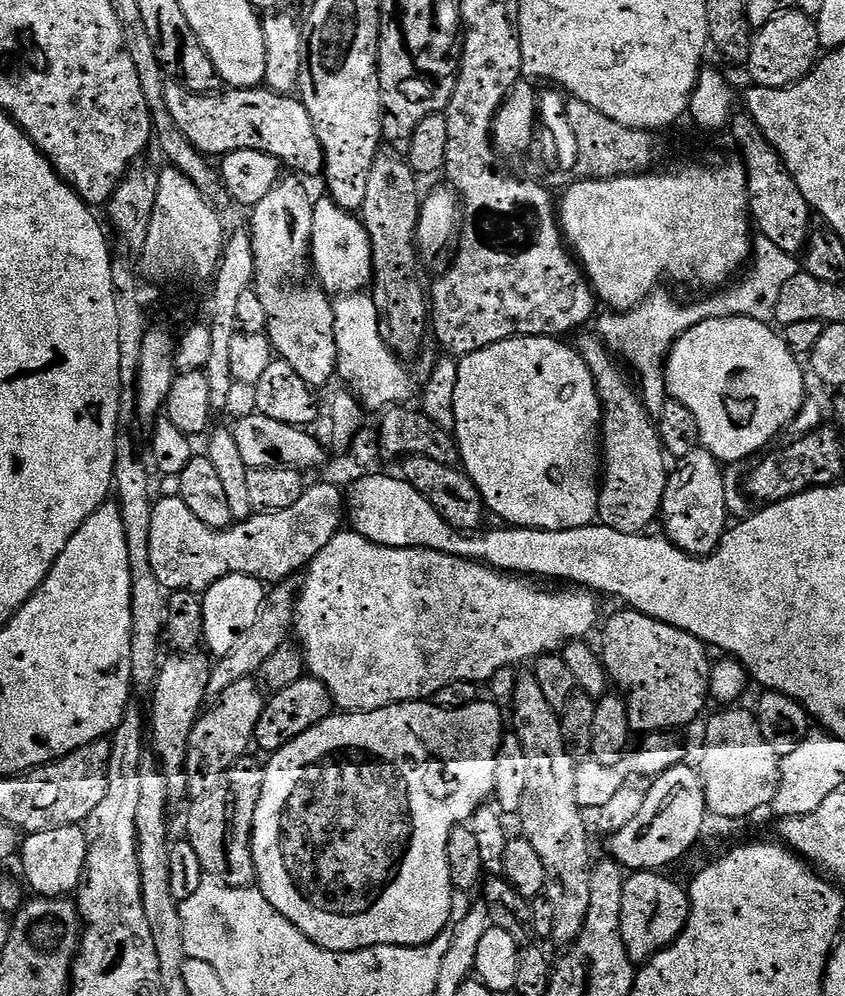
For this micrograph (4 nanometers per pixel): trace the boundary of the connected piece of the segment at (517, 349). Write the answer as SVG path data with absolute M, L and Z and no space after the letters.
M512 336L489 348L472 352L468 356L459 357L457 366L457 386L454 389L454 418L456 427L454 435L456 446L460 449L459 463L468 477L476 483L487 511L501 516L501 521L518 528L541 528L542 530L574 530L597 519L596 511L600 501L598 473L602 468L602 421L604 409L600 395L596 389L594 374L590 374L590 366L586 366L583 356L571 343L555 336Z

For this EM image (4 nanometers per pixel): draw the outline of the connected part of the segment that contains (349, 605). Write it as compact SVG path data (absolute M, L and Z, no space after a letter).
M341 530L329 544L312 559L303 573L304 585L298 588L296 597L296 617L294 636L303 653L307 671L319 678L328 687L335 707L349 712L369 712L385 708L391 704L420 702L435 697L437 690L450 682L471 680L487 682L492 675L503 668L520 666L523 660L535 661L537 656L556 654L569 641L584 640L600 616L600 604L597 593L579 586L560 586L556 593L539 588L539 583L519 574L509 574L490 568L475 560L463 560L450 554L442 554L425 548L387 548L381 544L362 538L362 534L351 530Z

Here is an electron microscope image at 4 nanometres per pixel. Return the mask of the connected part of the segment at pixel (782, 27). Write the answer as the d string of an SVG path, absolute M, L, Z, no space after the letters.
M800 11L780 12L773 20L766 22L766 26L755 29L746 65L755 87L785 88L797 84L816 67L822 55L816 22L811 15Z

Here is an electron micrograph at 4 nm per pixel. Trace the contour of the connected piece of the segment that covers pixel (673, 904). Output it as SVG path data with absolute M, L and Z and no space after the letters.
M636 870L624 881L622 890L622 942L633 965L640 966L652 959L657 952L668 948L682 934L690 918L692 903L688 900L685 885L675 884L670 877L660 870Z

